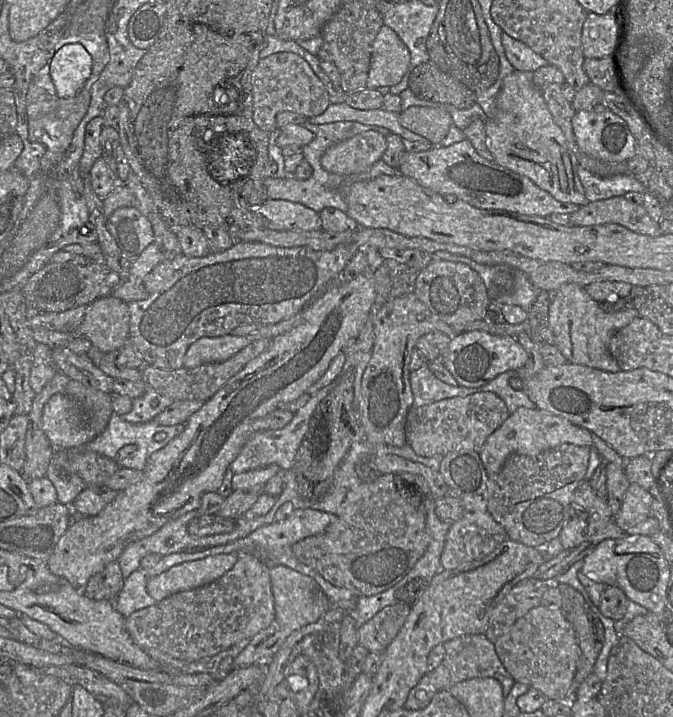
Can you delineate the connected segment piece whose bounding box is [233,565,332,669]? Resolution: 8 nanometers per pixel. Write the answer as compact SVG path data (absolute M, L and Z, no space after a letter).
M275 565L270 568L270 579L275 601L275 620L270 627L253 637L249 645L234 658L234 669L267 663L292 633L318 621L332 608L329 598L310 576L297 572L285 565Z

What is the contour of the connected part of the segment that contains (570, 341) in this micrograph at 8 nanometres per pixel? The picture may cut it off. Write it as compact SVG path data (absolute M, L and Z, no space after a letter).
M575 283L561 286L551 295L549 305L549 327L555 335L555 345L568 362L585 365L606 372L619 372L621 368L609 351L609 343L613 335L623 327L630 324L639 316L636 309L628 308L616 312L607 312L600 307L600 303L593 300L586 292L585 287Z

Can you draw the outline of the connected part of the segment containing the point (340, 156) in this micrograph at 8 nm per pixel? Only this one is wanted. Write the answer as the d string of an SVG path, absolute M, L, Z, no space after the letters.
M368 130L330 146L320 162L327 172L349 177L369 170L386 148L386 136Z

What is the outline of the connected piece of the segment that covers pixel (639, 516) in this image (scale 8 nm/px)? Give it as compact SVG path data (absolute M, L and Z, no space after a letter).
M630 483L619 512L613 521L621 529L632 528L651 516L654 495L637 484Z

